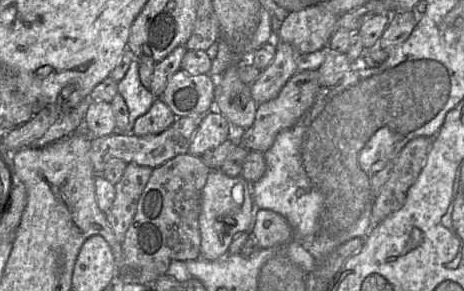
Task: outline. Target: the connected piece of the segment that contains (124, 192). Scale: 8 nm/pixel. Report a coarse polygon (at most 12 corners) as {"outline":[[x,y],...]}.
{"outline":[[128,163],[105,212],[122,242],[153,169]]}

